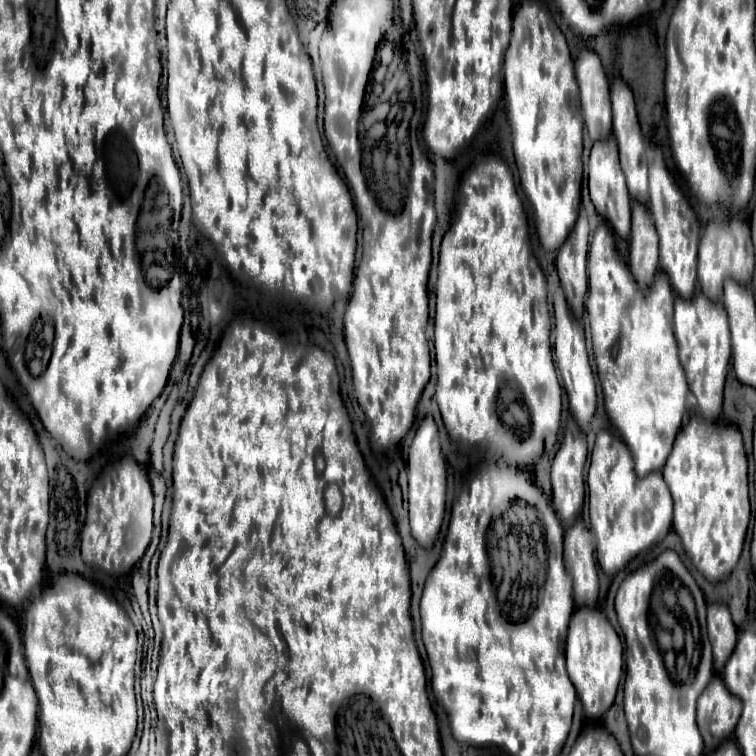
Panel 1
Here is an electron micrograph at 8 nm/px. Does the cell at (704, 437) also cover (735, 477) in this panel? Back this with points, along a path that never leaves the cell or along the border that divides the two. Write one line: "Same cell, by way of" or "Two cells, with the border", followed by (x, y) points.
Same cell, by way of (729, 449)

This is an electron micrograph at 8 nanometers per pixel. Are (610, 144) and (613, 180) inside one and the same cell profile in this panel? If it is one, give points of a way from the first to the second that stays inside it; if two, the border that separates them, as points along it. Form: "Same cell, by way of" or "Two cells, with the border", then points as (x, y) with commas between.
Same cell, by way of (610, 162)

